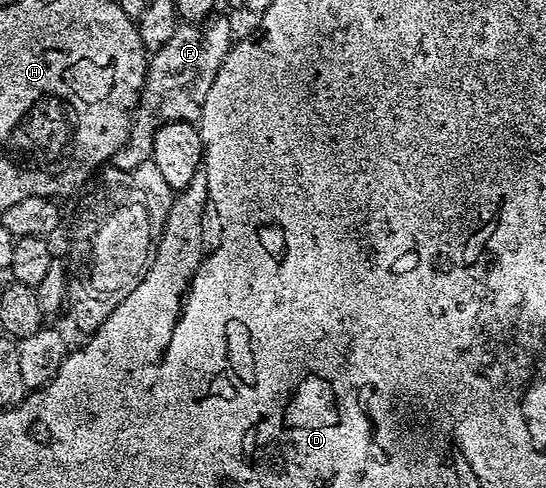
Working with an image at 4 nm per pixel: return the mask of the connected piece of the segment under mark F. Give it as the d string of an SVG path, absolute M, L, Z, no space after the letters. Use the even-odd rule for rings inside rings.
M213 19L209 20L211 23L207 31L194 21L179 22L169 37L162 42L160 49L149 56L146 64L146 80L138 93L138 106L134 108L138 112L138 119L142 119L146 111L154 111L154 119L150 119L150 123L154 123L155 129L160 129L160 125L166 123L162 115L158 115L158 111L162 111L162 99L166 99L162 91L166 91L166 83L170 83L170 79L178 83L178 87L170 87L170 91L182 91L182 95L170 95L170 103L174 103L174 107L186 107L186 103L194 103L194 95L201 95L203 98L206 96L204 81L211 78L222 56L232 46L229 21ZM186 95L190 95L190 99L186 99Z

